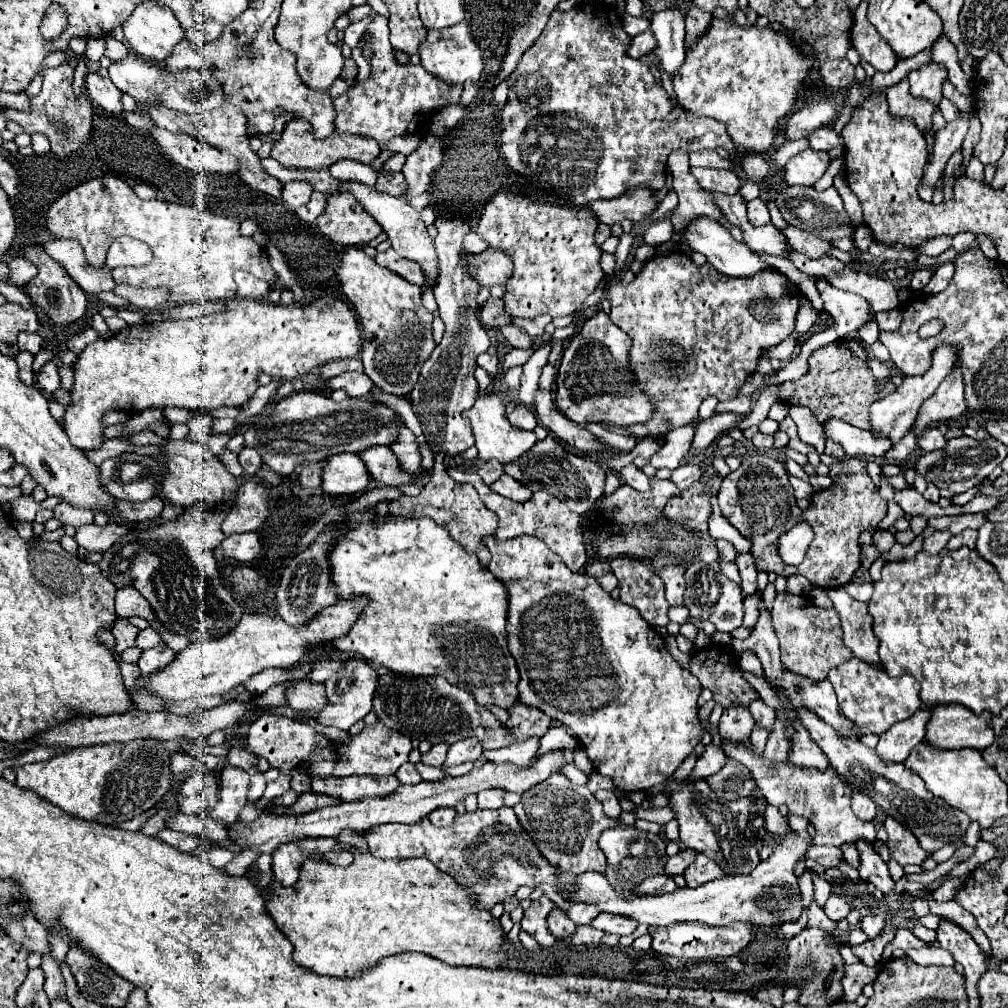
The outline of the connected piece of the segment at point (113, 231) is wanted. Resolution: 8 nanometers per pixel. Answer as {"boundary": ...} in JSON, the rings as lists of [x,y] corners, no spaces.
{"boundary":[[[117,175],[98,177],[71,189],[47,211],[49,231],[57,237],[75,239],[85,251],[85,259],[93,267],[103,267],[111,241],[121,235],[141,239],[153,251],[153,261],[143,267],[113,269],[115,283],[133,287],[167,285],[173,291],[173,305],[195,301],[229,301],[235,297],[233,273],[243,269],[255,277],[275,283],[275,271],[269,263],[267,251],[255,243],[253,237],[239,233],[239,221],[195,207],[167,203],[159,199],[139,199],[135,191]]]}

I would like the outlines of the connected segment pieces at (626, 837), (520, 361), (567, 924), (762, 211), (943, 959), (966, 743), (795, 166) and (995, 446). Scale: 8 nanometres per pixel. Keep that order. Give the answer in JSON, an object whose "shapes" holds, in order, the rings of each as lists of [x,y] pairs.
{"shapes":[[[[629,827],[621,829],[605,829],[599,837],[599,847],[607,857],[605,877],[617,893],[633,893],[633,889],[649,875],[665,873],[665,865],[669,855],[665,853],[665,841],[659,835],[651,835],[645,831],[629,831]]],[[[511,349],[503,359],[503,369],[515,367],[515,365],[525,365],[531,355],[533,355],[533,349]]],[[[553,907],[547,917],[547,927],[555,937],[569,937],[575,931],[575,923],[561,909]]],[[[759,197],[747,203],[747,217],[749,217],[749,221],[753,221],[753,225],[757,225],[757,227],[771,223],[767,203],[765,203],[763,199],[759,199]]],[[[925,947],[925,949],[909,949],[909,951],[905,951],[913,961],[927,961],[927,965],[929,963],[943,963],[943,965],[955,965],[955,961],[953,961],[953,957],[951,957],[951,953],[949,951],[945,951],[945,949],[933,949],[933,947]]],[[[933,705],[923,743],[939,749],[985,749],[993,743],[991,713],[975,715],[965,705]]],[[[805,149],[785,165],[783,181],[787,185],[815,185],[829,167],[829,153]]],[[[963,435],[963,437],[951,439],[947,447],[941,451],[931,451],[931,453],[921,455],[915,463],[915,473],[921,475],[927,483],[935,483],[939,489],[949,487],[955,495],[959,495],[975,487],[977,483],[981,483],[1005,459],[1005,455],[1007,455],[1007,447],[1001,445],[1001,441],[997,439],[975,441]]]]}

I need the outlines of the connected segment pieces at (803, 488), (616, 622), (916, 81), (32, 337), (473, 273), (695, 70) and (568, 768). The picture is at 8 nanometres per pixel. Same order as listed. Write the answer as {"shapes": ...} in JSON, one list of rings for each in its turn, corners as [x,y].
{"shapes":[[[[791,477],[789,479],[791,481],[791,485],[793,485],[793,489],[795,489],[795,497],[797,499],[809,499],[811,495],[813,495],[813,487],[807,483],[807,481],[801,481],[801,479],[797,479],[797,477]]],[[[491,535],[483,537],[483,543],[491,551],[489,571],[505,583],[509,593],[507,641],[521,675],[519,701],[565,723],[585,745],[595,771],[611,777],[617,789],[647,791],[663,783],[701,741],[697,715],[701,683],[669,655],[661,633],[653,633],[637,609],[613,599],[595,577],[569,571],[541,539],[519,535],[499,541]]],[[[929,63],[921,69],[909,73],[911,95],[917,99],[927,99],[933,105],[941,101],[941,85],[947,79],[947,69],[941,63]]],[[[19,333],[19,349],[37,355],[41,349],[41,337],[37,333]]],[[[487,249],[477,255],[465,255],[463,261],[469,277],[483,287],[503,285],[505,277],[509,277],[509,273],[513,271],[513,263],[509,261],[509,257],[495,249]]],[[[713,19],[711,31],[687,51],[685,65],[673,75],[673,87],[677,101],[685,109],[689,109],[695,115],[713,117],[725,123],[729,137],[739,149],[749,153],[765,153],[773,145],[779,121],[791,113],[793,105],[799,99],[797,91],[809,79],[811,73],[813,59],[805,55],[797,45],[793,45],[793,41],[787,35],[777,33],[771,27],[743,29],[735,23]]],[[[573,763],[565,765],[565,771],[561,771],[561,773],[565,773],[565,777],[569,777],[569,781],[573,781],[575,785],[585,785],[587,783],[587,775],[581,773]]]]}

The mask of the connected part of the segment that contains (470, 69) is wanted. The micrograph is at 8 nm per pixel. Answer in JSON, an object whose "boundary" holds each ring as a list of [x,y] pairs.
{"boundary":[[[465,21],[461,25],[441,29],[439,33],[429,33],[427,41],[421,43],[419,53],[421,53],[421,65],[425,67],[425,71],[429,71],[431,75],[435,75],[437,79],[441,79],[447,85],[463,85],[465,81],[477,83],[481,79],[481,73],[485,67],[481,49],[473,41]]]}

